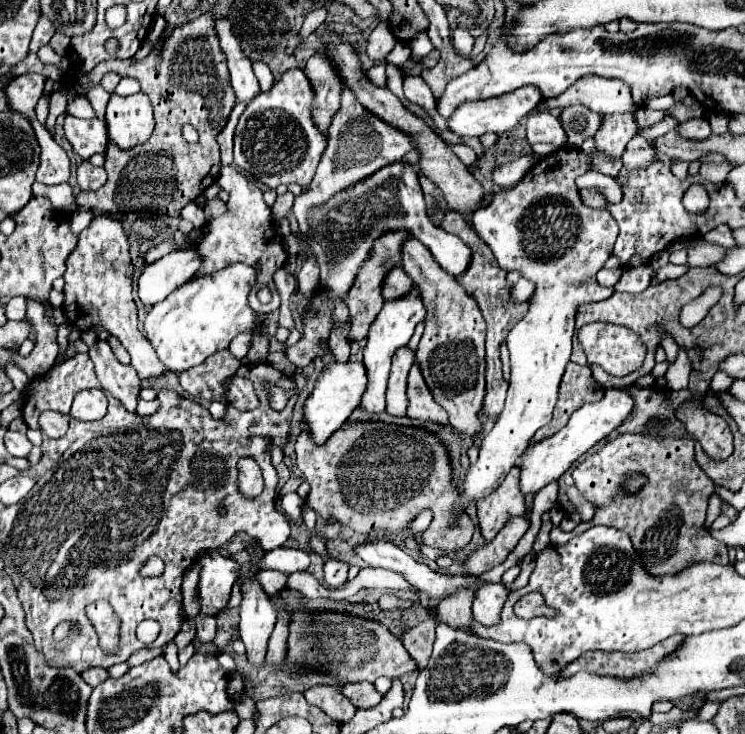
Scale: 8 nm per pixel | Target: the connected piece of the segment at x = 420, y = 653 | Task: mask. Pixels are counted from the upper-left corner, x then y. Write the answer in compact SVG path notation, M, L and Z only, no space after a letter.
M428 615L427 620L413 627L404 625L400 641L410 653L410 657L424 669L428 665L430 653L432 653L432 643L435 641L436 622L433 615Z

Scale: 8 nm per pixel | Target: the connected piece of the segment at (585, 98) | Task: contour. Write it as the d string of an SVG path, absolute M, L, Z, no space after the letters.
M584 77L574 83L568 91L558 97L544 99L538 103L536 109L549 110L564 108L569 105L586 105L588 109L600 115L612 113L632 113L636 109L630 89L618 79L604 79L604 77Z

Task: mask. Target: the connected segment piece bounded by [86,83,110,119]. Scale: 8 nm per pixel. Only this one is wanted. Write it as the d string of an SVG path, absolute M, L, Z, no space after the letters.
M98 83L98 85L94 85L92 89L88 89L86 99L92 103L92 107L94 107L94 111L96 111L96 117L98 117L98 119L104 119L104 111L106 111L110 93Z

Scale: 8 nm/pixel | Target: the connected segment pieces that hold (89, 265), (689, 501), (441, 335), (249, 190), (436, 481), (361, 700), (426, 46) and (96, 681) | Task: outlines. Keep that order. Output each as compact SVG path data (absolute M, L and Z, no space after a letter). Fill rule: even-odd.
M96 215L92 223L78 235L76 249L66 259L66 287L64 287L64 311L76 329L106 327L120 339L124 349L132 357L132 367L140 379L158 379L168 373L160 357L154 353L150 341L138 331L136 305L132 299L132 261L130 245L124 235L122 223L112 215Z
M624 433L624 435L618 435L614 441L608 441L596 453L588 455L574 469L572 475L574 475L576 487L586 495L588 501L596 503L598 509L596 509L592 521L580 523L570 533L562 531L560 527L554 527L550 531L550 543L552 545L564 545L574 535L580 535L584 529L602 523L602 525L612 525L612 527L630 535L634 549L638 551L638 555L642 555L644 567L652 575L678 573L680 569L694 565L698 561L710 561L710 563L720 563L720 565L728 563L726 545L722 541L716 541L704 529L708 499L714 495L714 481L710 481L706 477L706 473L698 467L696 459L694 459L694 439L690 439L690 437L680 437L680 439L674 439L674 437L642 437L638 433ZM626 473L642 473L648 479L648 485L644 485L636 495L620 495Z
M410 237L402 247L402 269L408 277L418 285L422 303L426 305L426 321L424 321L424 335L420 339L416 361L422 367L422 375L426 379L428 389L432 391L436 403L440 403L448 417L450 425L474 437L482 429L480 413L482 401L486 393L486 323L474 299L458 285L456 277L446 273L432 257L432 253L414 237Z
M232 165L222 167L218 183L224 191L230 193L230 199L226 203L228 215L214 219L214 221L208 221L202 227L202 237L196 241L196 249L198 249L198 253L202 253L202 269L198 269L198 273L194 277L214 273L214 271L224 269L226 265L230 265L234 261L246 263L254 269L260 263L260 267L256 269L256 279L260 279L260 287L270 285L270 289L272 289L274 287L272 275L278 269L278 255L280 255L280 267L284 265L288 255L282 247L282 237L276 233L274 221L272 221L272 211L262 199L262 191Z
M344 423L324 445L314 445L310 435L302 431L296 439L296 465L310 485L308 505L324 519L334 517L338 523L356 529L358 533L384 531L394 533L410 523L420 511L432 509L434 519L422 541L428 547L442 549L446 553L462 551L472 539L474 525L468 515L462 515L456 527L450 527L452 503L458 499L458 489L452 487L452 469L444 445L428 431L414 427L398 427L390 423Z
M360 681L360 683L346 683L340 687L340 693L350 699L350 703L358 709L368 709L378 705L382 695L375 690L372 683Z
M426 33L416 35L416 37L412 39L410 47L412 47L412 53L414 53L414 55L418 55L418 57L424 57L424 55L428 55L428 53L434 49L434 45L430 43L430 39L428 39L428 35L426 35Z
M88 669L88 671L84 671L82 673L82 677L84 677L84 681L88 683L88 685L92 685L92 687L96 687L96 685L100 685L102 681L106 681L108 679L108 671L106 669Z

